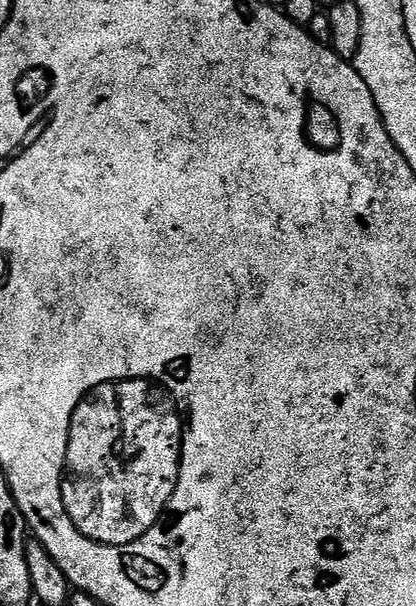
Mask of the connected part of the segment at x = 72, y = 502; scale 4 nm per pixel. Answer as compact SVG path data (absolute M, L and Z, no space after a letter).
M110 376L110 380L98 380L98 384L90 384L78 400L74 400L74 408L70 408L70 420L66 420L66 448L62 448L62 468L58 468L58 500L62 500L62 512L66 512L66 520L70 520L70 528L82 536L82 540L90 540L90 544L98 544L98 548L134 548L138 540L146 540L154 528L162 528L166 520L170 520L170 512L174 512L174 496L178 496L178 484L182 484L182 464L186 464L186 436L190 436L190 404L162 380L162 376Z

